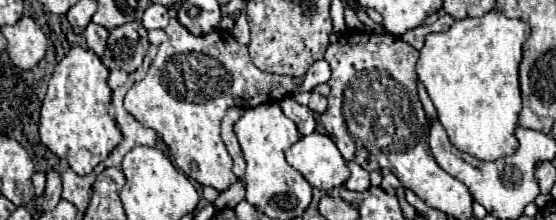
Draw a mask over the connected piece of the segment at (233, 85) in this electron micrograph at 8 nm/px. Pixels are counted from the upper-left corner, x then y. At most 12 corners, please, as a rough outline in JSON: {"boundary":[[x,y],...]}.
{"boundary":[[227,31],[167,41],[125,109],[183,173],[237,181],[229,107],[277,103],[287,75],[257,69]]}

